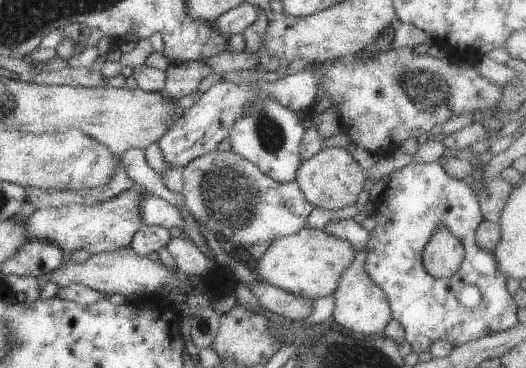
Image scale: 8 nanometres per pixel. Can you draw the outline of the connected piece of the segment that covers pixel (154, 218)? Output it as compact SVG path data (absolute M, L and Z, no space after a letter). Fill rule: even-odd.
M146 191L141 195L139 213L141 213L143 226L161 226L167 229L179 227L181 231L186 231L186 225L180 209L150 192Z

